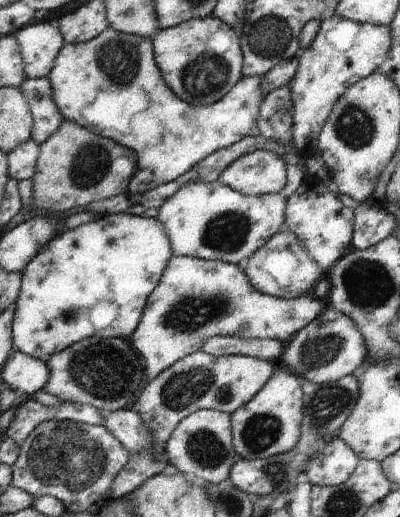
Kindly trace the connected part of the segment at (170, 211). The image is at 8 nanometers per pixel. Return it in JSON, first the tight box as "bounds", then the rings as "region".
{"bounds":[155,179,287,265],"region":[[[217,179],[210,183],[196,182],[180,186],[179,190],[159,207],[155,220],[163,224],[163,230],[175,255],[243,265],[259,247],[265,246],[276,232],[283,230],[286,212],[287,199],[281,192],[243,196],[229,186],[223,186]]]}

